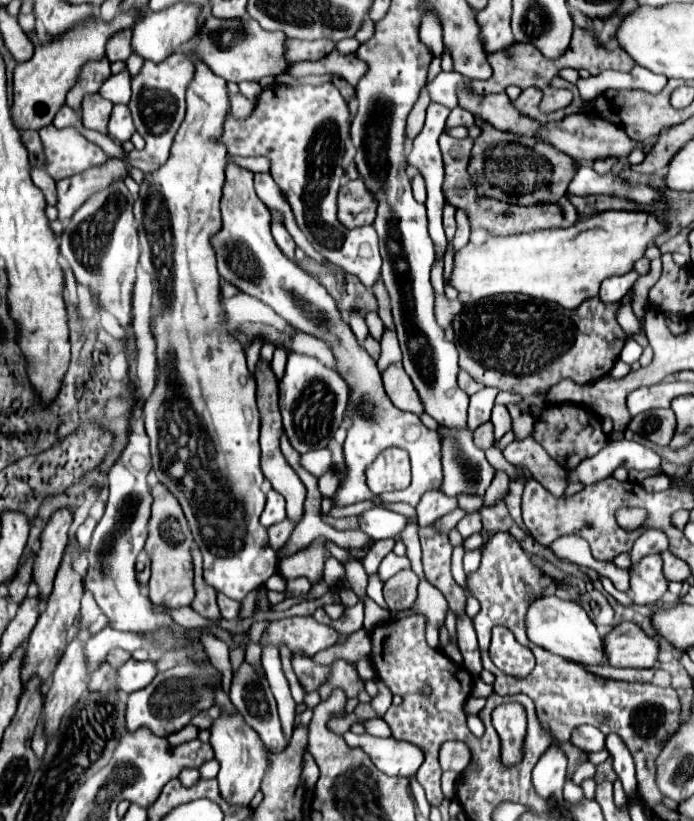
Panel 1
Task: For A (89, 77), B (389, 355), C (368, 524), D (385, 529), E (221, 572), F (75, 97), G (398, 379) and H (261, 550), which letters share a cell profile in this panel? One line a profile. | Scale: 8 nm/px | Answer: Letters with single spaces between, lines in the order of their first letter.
A F
B
C D
E H
G

